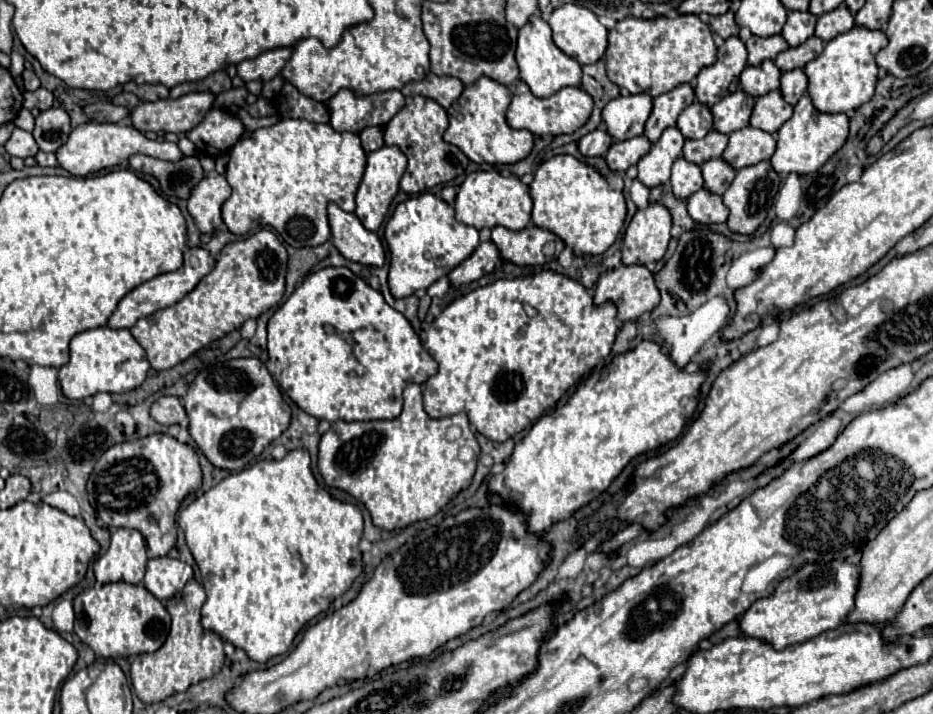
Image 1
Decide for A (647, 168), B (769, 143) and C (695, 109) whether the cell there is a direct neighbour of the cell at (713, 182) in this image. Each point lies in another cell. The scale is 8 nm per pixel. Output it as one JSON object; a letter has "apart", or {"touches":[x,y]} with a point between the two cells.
{"A":"apart","B":{"touches":[729,163]},"C":"apart"}

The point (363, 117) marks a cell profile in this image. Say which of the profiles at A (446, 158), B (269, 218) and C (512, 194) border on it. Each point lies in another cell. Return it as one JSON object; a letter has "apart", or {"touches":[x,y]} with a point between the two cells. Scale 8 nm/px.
{"A":{"touches":[396,113]},"B":{"touches":[342,131]},"C":"apart"}

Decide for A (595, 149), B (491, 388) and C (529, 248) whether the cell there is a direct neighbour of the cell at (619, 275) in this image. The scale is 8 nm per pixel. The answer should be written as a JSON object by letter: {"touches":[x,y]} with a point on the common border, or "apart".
{"A":"apart","B":{"touches":[606,301]},"C":"apart"}

